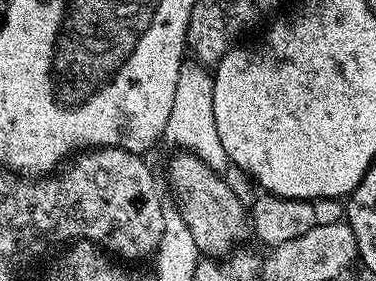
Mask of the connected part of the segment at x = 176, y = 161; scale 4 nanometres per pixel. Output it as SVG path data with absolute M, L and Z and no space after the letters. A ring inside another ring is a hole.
M177 151L174 154L169 161L169 185L177 189L177 197L181 200L179 212L191 235L195 235L198 254L209 259L224 259L251 237L250 210L237 198L236 191L221 178L218 170L203 163L203 159L193 153Z

